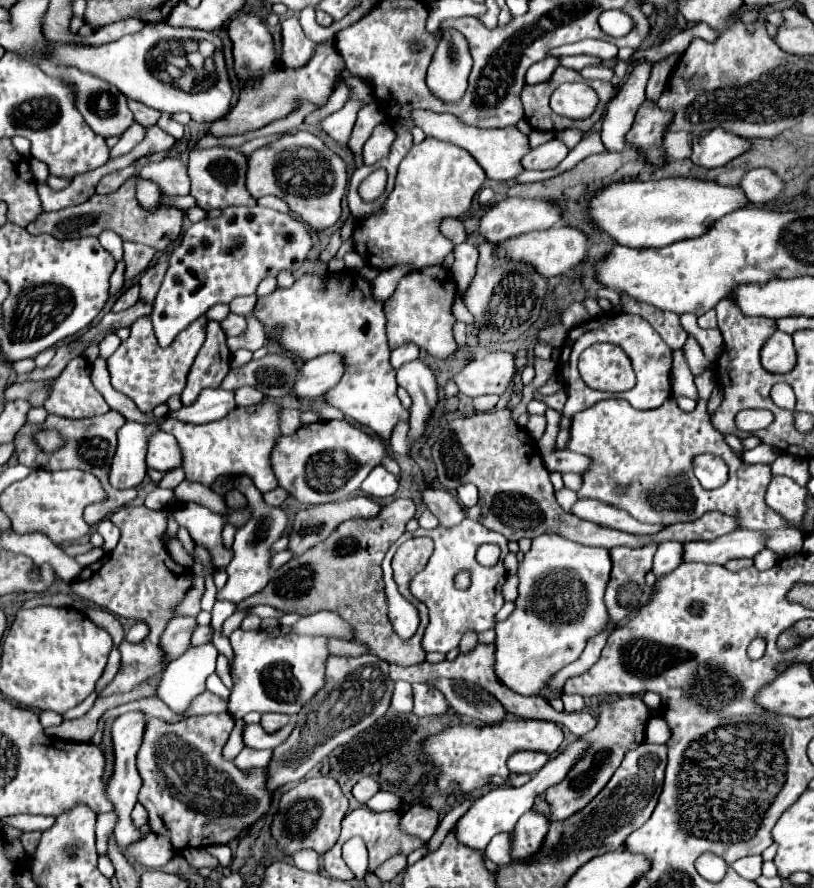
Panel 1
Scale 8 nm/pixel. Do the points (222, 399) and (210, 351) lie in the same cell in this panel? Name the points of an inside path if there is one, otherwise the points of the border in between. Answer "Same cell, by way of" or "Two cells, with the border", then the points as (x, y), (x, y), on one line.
Two cells, with the border (184, 405), (190, 406), (191, 404), (193, 404), (193, 402), (197, 400), (199, 394), (202, 391), (204, 391), (204, 389), (215, 389), (220, 387)

